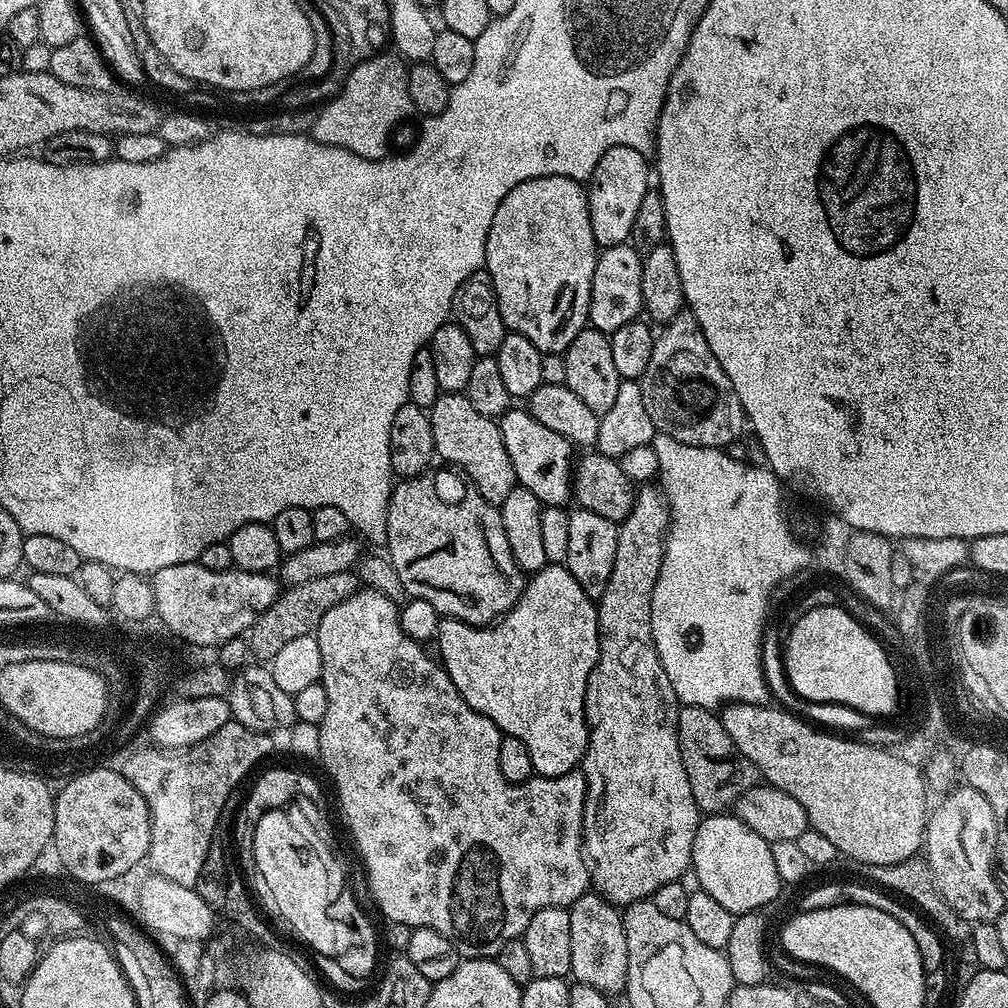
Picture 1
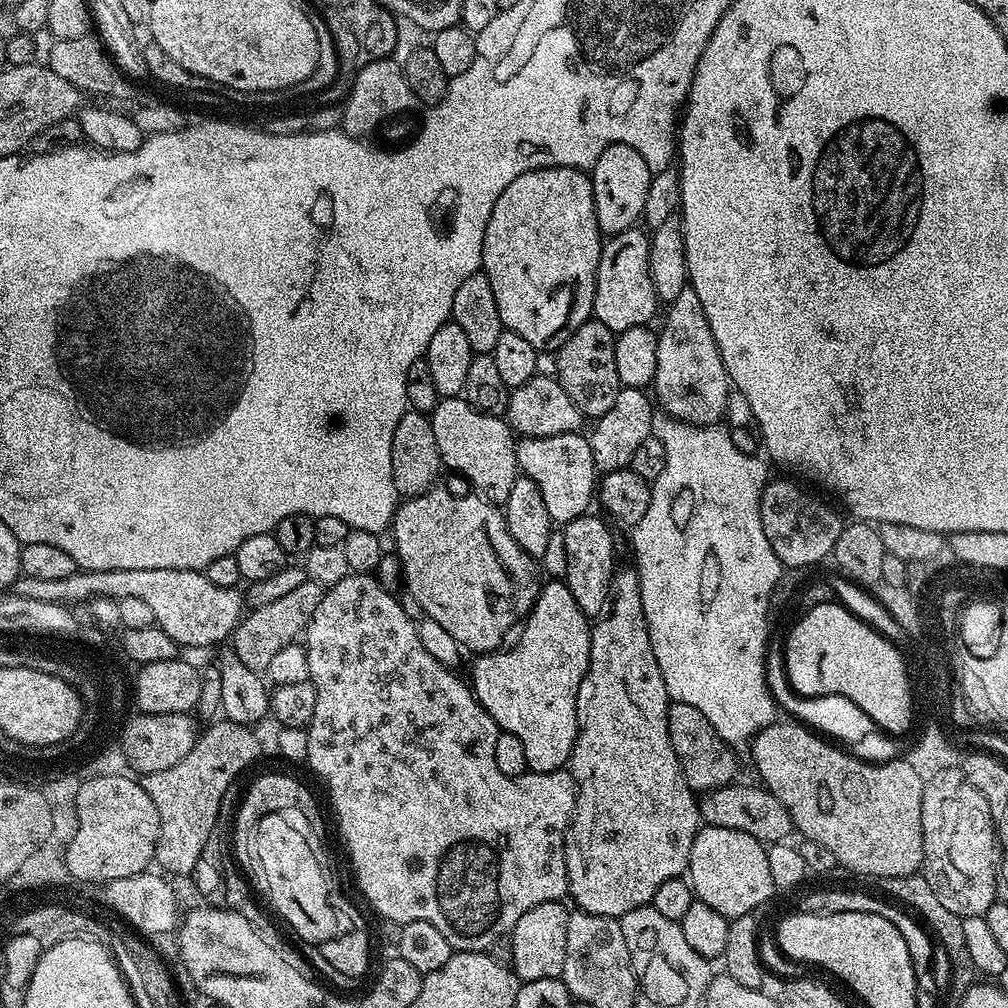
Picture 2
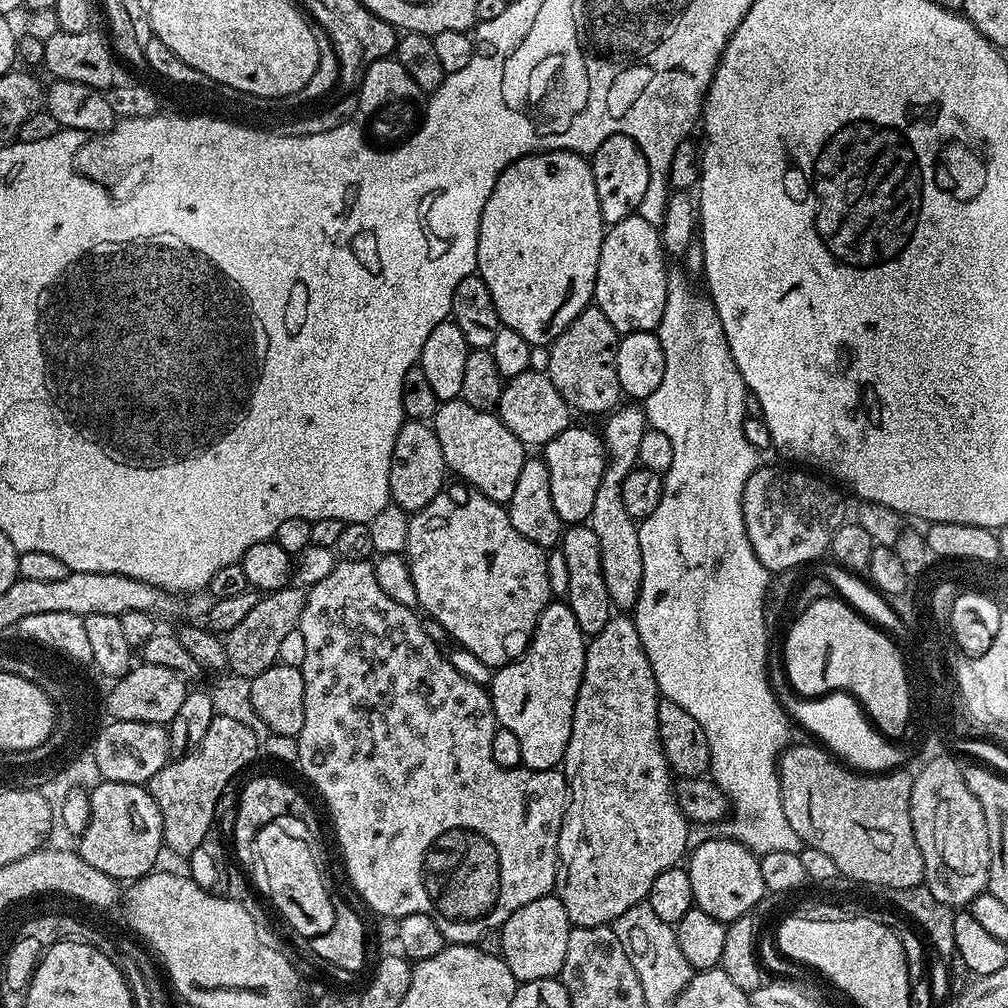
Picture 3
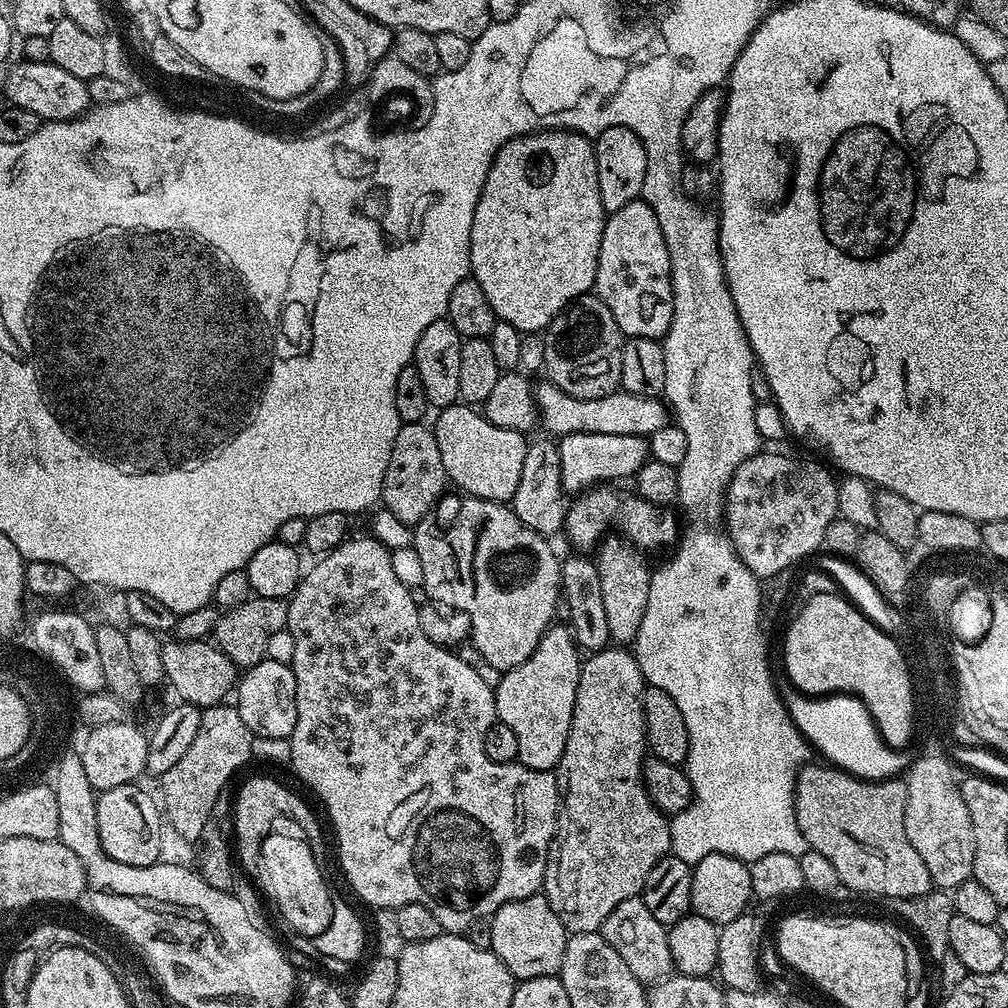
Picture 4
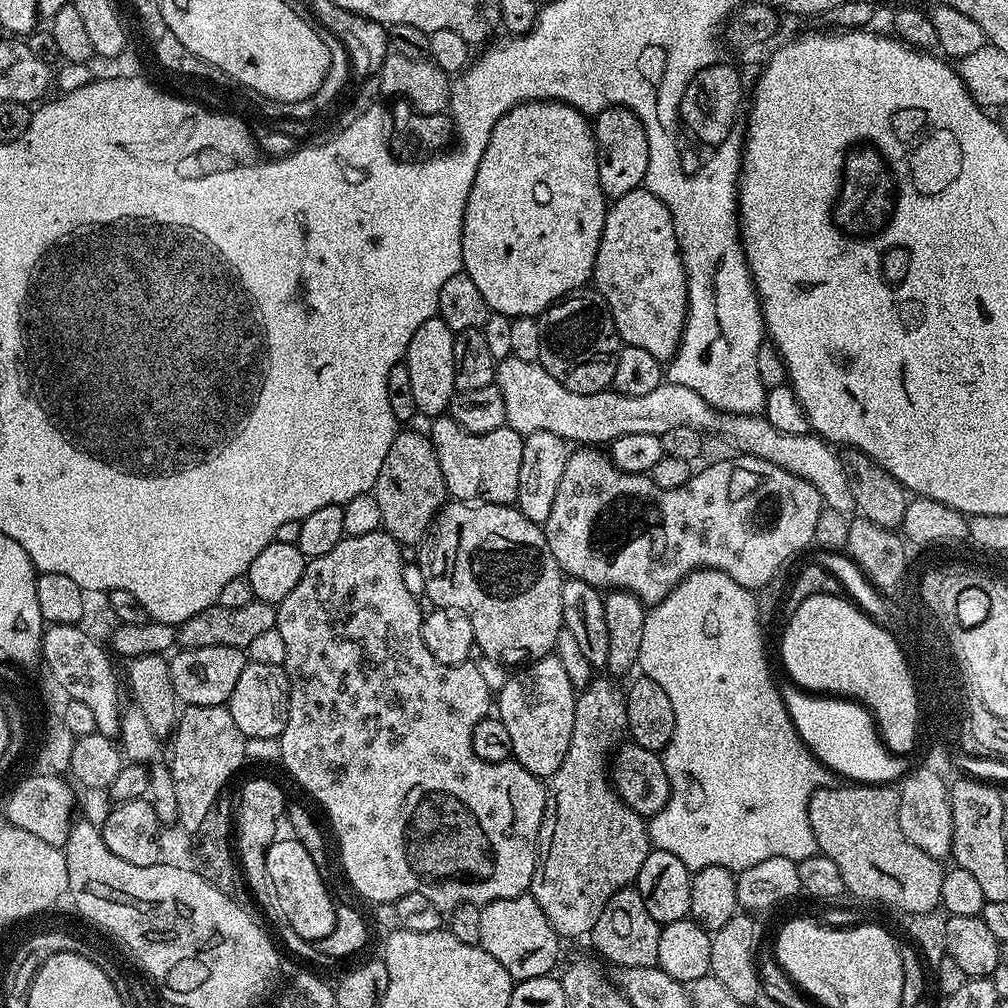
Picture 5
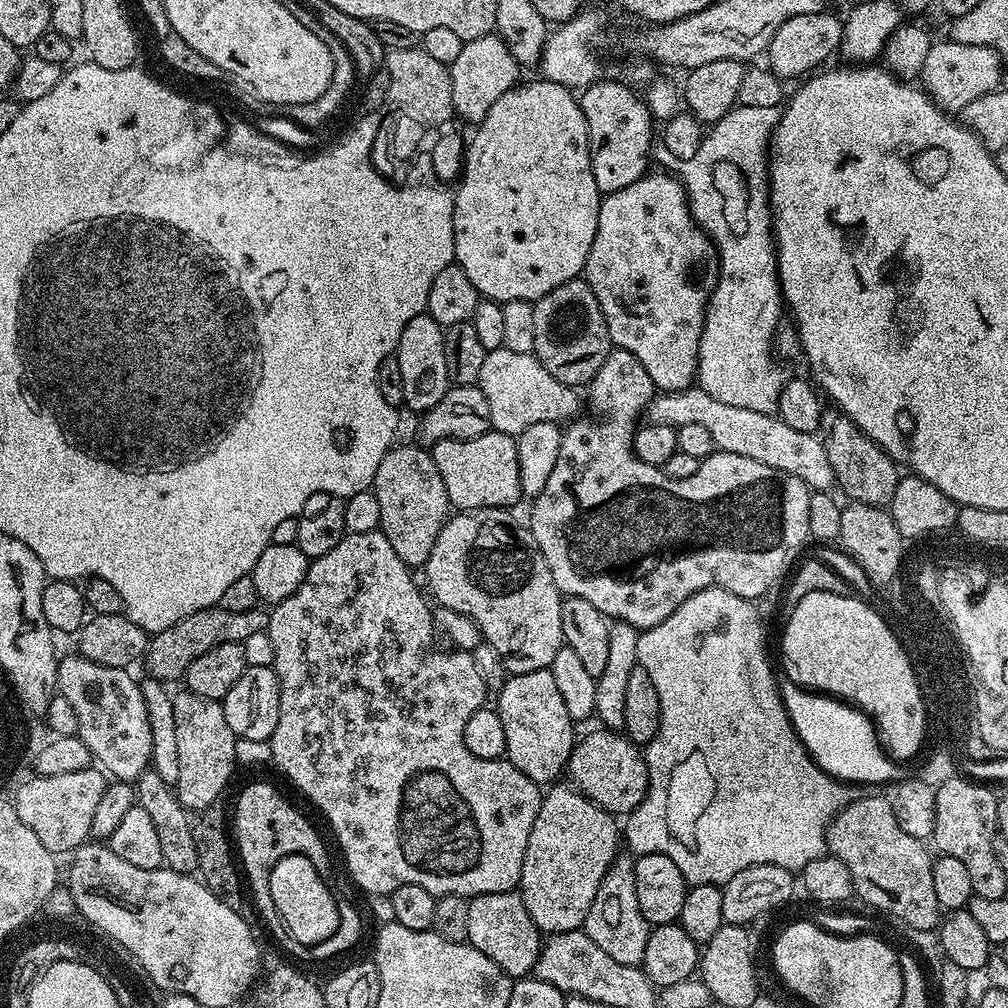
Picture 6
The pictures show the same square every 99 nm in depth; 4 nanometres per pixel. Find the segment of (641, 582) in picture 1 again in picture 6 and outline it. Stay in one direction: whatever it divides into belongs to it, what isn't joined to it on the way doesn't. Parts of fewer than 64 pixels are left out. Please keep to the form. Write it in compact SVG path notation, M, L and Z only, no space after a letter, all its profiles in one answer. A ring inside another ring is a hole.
M557 783L543 793L538 818L534 818L534 826L530 830L530 842L526 842L526 858L522 858L518 885L522 902L526 902L526 910L530 910L530 918L534 918L544 934L583 929L586 914L590 914L590 906L594 902L594 894L598 894L598 886L608 872L608 865L622 848L622 828L619 823L616 825L617 817L583 796L575 787L565 784Z

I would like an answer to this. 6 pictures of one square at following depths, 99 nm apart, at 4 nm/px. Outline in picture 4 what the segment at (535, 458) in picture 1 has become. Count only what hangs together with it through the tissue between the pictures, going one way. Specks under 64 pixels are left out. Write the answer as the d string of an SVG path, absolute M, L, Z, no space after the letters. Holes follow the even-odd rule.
M570 434L561 436L558 440L560 449L560 469L562 470L562 486L565 493L579 494L593 486L603 485L605 482L616 482L612 480L624 480L635 477L636 471L650 459L648 441L645 437L634 434Z

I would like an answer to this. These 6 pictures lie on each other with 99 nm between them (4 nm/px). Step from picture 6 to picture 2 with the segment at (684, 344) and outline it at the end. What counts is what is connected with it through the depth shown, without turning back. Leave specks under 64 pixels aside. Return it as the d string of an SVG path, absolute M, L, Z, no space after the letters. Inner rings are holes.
M633 226L616 236L607 237L600 250L592 316L617 334L634 326L651 325L652 315L658 307L654 282L650 282L650 236L647 231L639 232L638 229Z

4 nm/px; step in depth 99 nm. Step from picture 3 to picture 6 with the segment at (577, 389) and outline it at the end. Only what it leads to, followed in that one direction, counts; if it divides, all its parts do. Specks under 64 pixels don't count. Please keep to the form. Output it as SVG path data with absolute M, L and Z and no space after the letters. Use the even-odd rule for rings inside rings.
M577 278L562 282L562 286L535 301L532 309L536 359L546 366L546 370L550 370L550 374L554 374L558 382L567 384L569 388L579 389L591 384L594 374L602 370L602 362L606 362L614 345L606 318L598 306L598 298L594 298L594 290L590 290L588 281Z

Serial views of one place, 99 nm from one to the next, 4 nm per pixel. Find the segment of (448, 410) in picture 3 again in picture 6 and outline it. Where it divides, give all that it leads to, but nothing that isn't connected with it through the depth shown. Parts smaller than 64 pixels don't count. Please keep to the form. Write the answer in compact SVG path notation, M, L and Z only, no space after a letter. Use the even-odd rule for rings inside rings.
M489 430L478 438L469 440L440 440L437 444L431 445L430 451L438 466L438 474L442 474L442 486L446 486L448 502L453 509L502 508L508 510L513 507L511 504L522 500L515 436L507 436L501 432Z

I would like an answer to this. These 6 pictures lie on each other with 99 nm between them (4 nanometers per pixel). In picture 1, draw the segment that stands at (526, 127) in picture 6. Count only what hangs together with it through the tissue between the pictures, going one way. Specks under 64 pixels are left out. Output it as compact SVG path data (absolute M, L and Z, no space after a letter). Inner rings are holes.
M543 176L514 186L514 190L502 198L498 210L494 210L494 222L490 222L484 255L484 268L492 280L505 329L530 338L542 354L563 354L574 337L588 324L590 290L597 255L598 245L590 226L588 193L581 181L565 176Z

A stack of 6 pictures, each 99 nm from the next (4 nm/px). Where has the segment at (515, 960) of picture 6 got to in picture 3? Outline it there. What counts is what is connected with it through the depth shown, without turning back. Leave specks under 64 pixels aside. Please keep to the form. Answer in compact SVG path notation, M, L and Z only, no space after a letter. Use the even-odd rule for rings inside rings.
M543 896L522 910L514 910L510 918L500 925L502 934L502 959L514 974L517 982L526 980L550 980L559 977L562 962L566 962L566 942L574 925L568 921L566 906L562 906L559 896Z

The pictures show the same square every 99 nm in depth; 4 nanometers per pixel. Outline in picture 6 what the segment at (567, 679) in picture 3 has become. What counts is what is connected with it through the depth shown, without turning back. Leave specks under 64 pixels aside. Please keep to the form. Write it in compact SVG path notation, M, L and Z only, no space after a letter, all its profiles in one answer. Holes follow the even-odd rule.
M520 670L515 674L517 676L512 674L507 677L504 687L498 692L498 711L502 726L506 729L506 759L515 768L522 770L526 778L538 785L548 786L559 781L567 769L572 747L578 739L577 733L572 733L574 722L570 714L566 714L562 694L558 691L551 670Z

